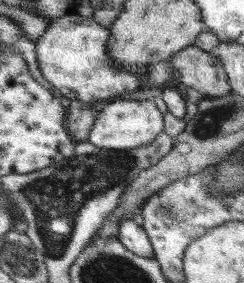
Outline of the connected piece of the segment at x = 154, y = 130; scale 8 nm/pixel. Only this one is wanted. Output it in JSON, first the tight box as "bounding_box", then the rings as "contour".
{"bounding_box":[87,97,162,150],"contour":[[[152,97],[118,98],[107,102],[93,122],[87,141],[103,149],[128,150],[150,144],[162,132],[162,114]]]}

